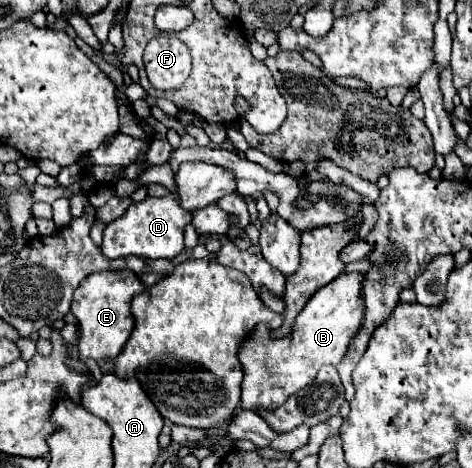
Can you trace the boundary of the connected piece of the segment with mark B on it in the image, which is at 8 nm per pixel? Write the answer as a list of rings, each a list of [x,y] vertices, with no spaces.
[[[342,273],[334,283],[314,293],[302,313],[296,317],[292,333],[284,339],[270,339],[270,327],[258,325],[250,337],[240,343],[240,363],[244,371],[240,407],[258,413],[260,409],[278,409],[292,393],[306,387],[322,365],[338,365],[348,343],[364,319],[360,281],[362,273]]]

